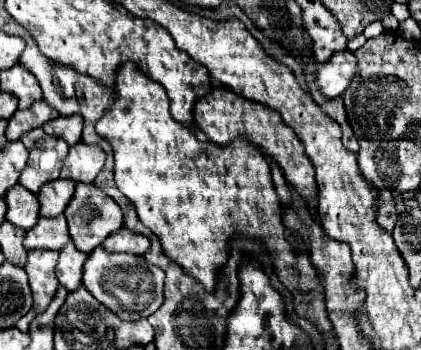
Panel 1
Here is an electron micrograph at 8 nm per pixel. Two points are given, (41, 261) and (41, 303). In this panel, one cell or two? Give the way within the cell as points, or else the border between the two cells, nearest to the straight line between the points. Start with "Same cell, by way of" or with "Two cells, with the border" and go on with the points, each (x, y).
Same cell, by way of (32, 269)

